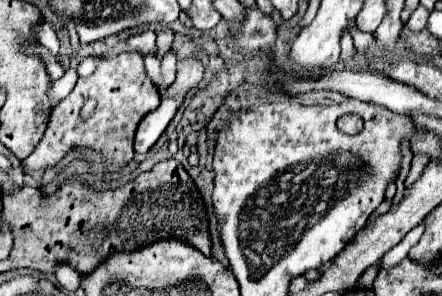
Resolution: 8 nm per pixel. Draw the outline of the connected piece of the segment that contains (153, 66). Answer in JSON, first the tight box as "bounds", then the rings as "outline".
{"bounds":[146,55,162,87],"outline":[[[148,55],[148,57],[146,57],[146,71],[148,71],[150,79],[160,87],[162,75],[160,75],[160,61],[156,59],[156,55]]]}

